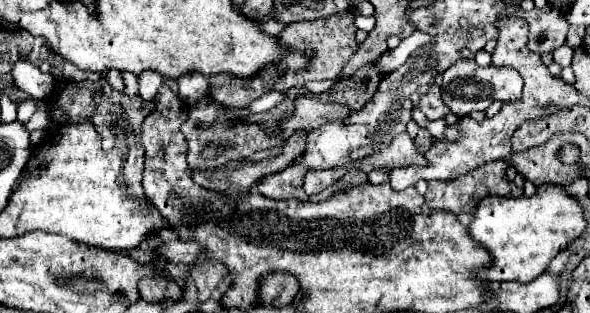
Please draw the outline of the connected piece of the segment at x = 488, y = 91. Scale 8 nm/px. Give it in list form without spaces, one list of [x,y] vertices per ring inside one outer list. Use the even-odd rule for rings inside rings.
[[[459,60],[443,72],[441,98],[453,114],[467,116],[469,112],[475,112],[475,110],[487,110],[493,100],[507,102],[507,100],[519,98],[521,88],[523,88],[523,78],[519,76],[519,72],[515,72],[511,68],[507,68],[507,70],[495,68],[495,66],[481,68],[475,64],[475,60]]]

